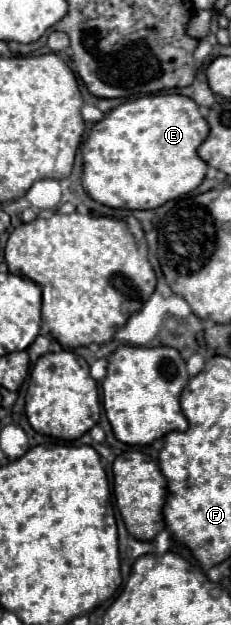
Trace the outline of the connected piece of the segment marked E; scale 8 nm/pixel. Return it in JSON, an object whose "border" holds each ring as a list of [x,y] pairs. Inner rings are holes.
{"border":[[[155,94],[126,101],[97,122],[81,144],[83,188],[95,202],[111,208],[159,208],[203,182],[207,164],[197,156],[197,148],[207,136],[205,118],[187,96]]]}

